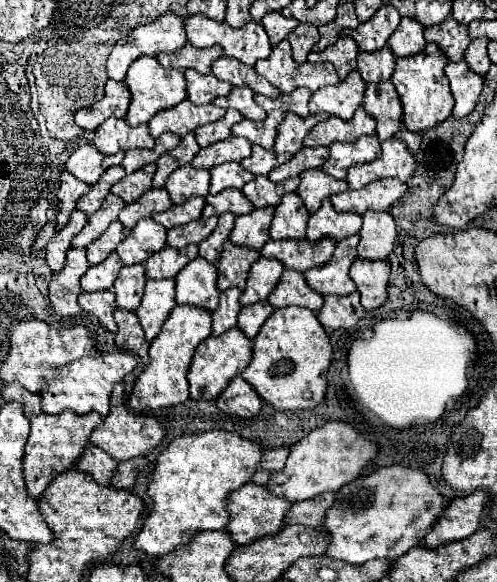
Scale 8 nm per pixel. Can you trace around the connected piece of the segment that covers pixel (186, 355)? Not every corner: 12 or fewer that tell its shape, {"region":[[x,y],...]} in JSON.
{"region":[[175,306],[135,380],[135,412],[189,398],[193,352],[211,312]]}

